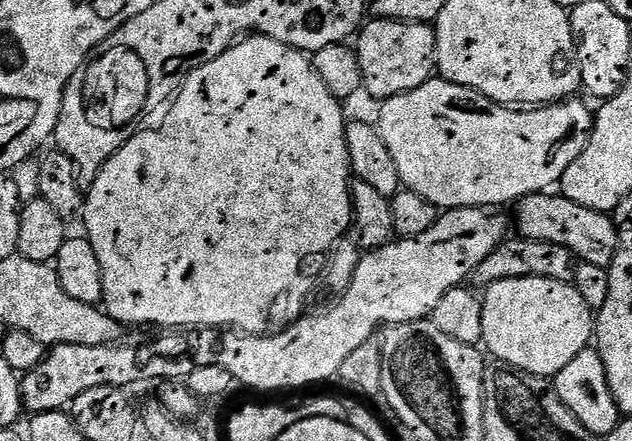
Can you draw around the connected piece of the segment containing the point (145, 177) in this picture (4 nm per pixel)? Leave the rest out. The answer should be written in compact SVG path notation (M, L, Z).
M251 35L224 51L224 55L204 63L199 69L193 69L186 77L185 85L165 110L166 118L155 129L143 128L135 137L128 139L128 143L124 143L120 151L104 163L102 170L94 174L88 185L84 197L84 233L100 259L104 309L110 318L126 327L216 325L265 335L278 333L289 327L291 321L303 316L307 308L306 300L314 284L317 281L319 284L334 246L349 234L346 232L351 232L354 223L354 204L350 198L350 143L346 140L348 117L342 114L342 105L343 102L334 96L326 81L314 70L314 62L307 54L271 37Z

